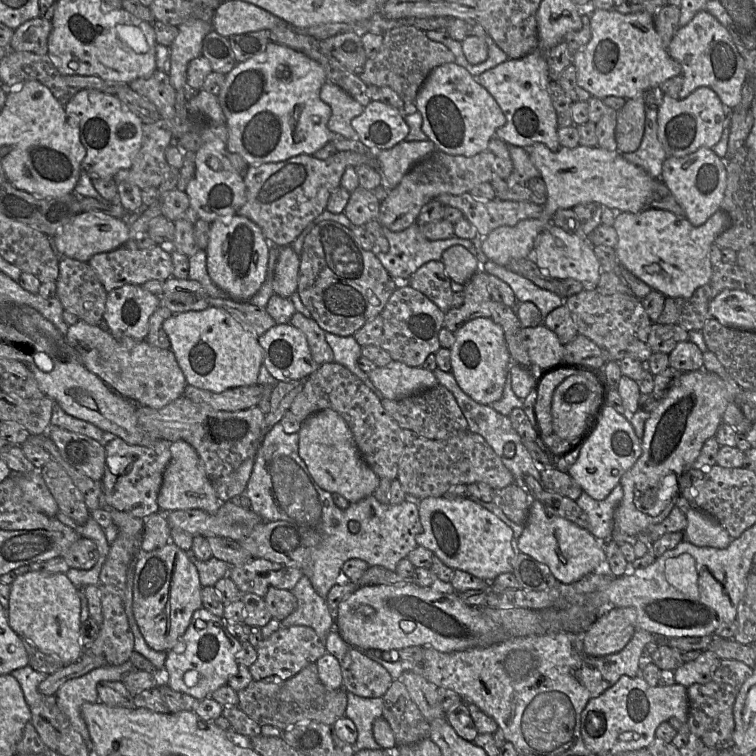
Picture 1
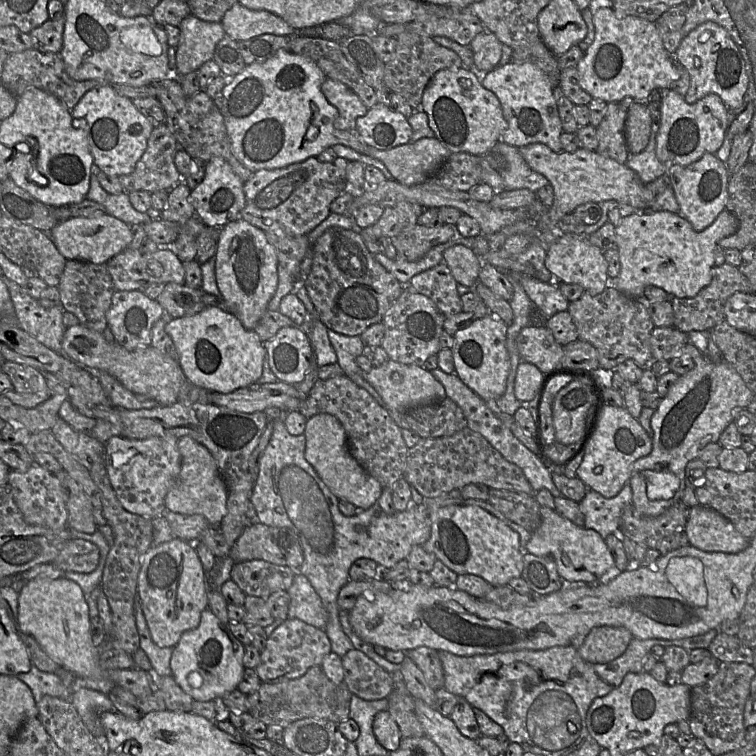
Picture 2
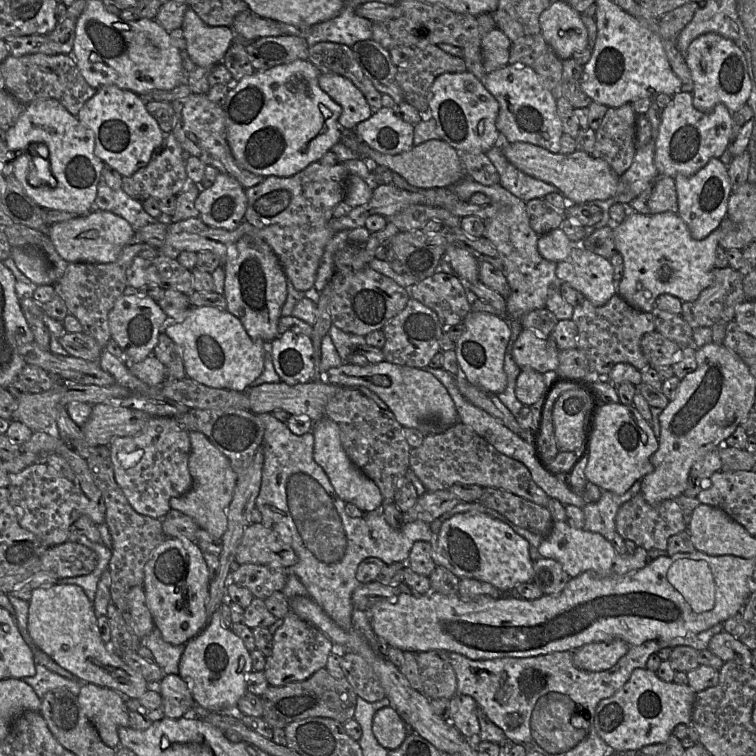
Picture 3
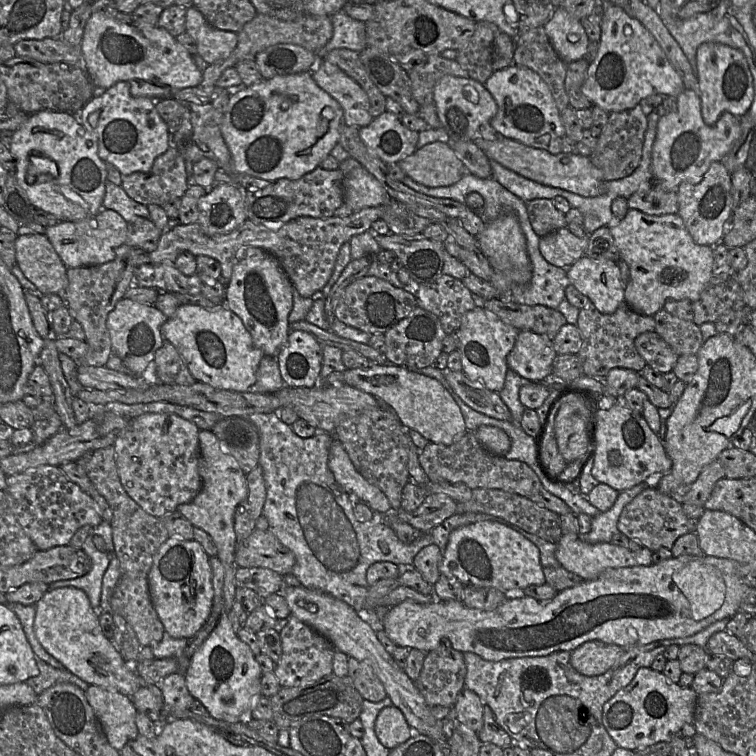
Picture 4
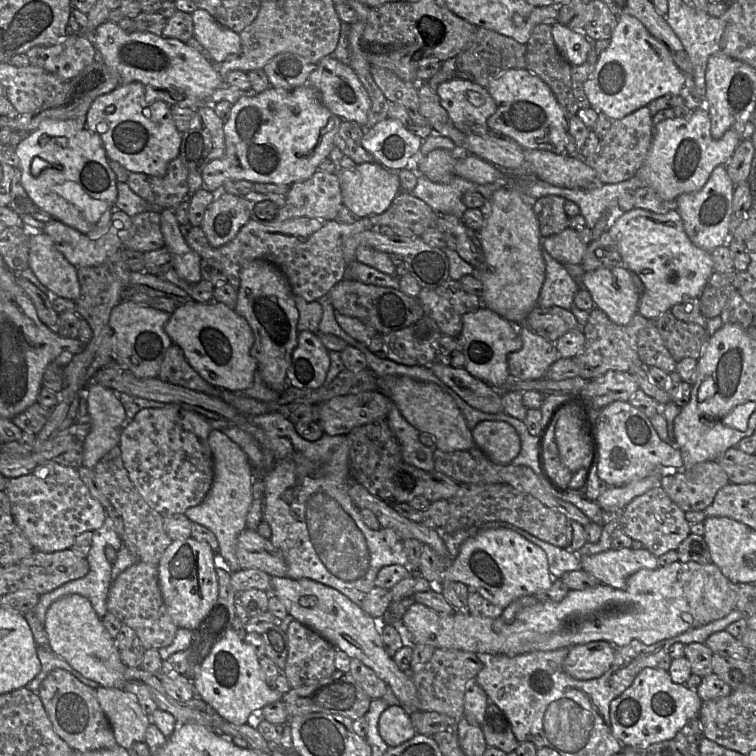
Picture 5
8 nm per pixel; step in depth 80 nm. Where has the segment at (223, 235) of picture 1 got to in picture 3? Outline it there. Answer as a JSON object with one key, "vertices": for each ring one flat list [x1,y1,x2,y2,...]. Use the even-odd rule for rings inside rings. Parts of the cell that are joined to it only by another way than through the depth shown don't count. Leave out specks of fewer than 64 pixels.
{"vertices":[[243,237,229,246,223,268,226,310,241,321,250,337,264,342,273,341,279,335,278,322,287,299,288,282,277,255,264,241]]}

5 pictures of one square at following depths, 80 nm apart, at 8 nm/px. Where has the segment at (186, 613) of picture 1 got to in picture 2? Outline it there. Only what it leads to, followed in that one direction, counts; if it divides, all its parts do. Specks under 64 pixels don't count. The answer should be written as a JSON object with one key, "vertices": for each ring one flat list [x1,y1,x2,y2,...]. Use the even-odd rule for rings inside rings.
{"vertices":[[180,538,152,546,141,560,137,596,152,641,160,648,175,647,183,633,195,629,203,610,208,608,207,573,194,543]]}

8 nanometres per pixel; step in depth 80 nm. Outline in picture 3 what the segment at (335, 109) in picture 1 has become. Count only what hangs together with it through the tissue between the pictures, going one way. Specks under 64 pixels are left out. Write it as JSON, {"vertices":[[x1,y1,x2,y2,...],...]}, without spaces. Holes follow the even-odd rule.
{"vertices":[[321,73,318,84,341,106,338,124,342,128,353,129,373,114,363,93,349,79,338,74]]}

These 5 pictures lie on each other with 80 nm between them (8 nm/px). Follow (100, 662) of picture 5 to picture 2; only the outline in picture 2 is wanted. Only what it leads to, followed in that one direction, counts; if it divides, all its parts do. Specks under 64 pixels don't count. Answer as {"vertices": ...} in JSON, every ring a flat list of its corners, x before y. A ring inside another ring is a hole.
{"vertices":[[65,577,57,579,33,579,25,583,18,592,17,629,21,633,31,636,60,667,70,671,77,677,109,679,136,697,146,696,155,686,153,671,136,669,102,669,99,663,98,647,94,646,90,635,91,618,89,606,81,587]]}

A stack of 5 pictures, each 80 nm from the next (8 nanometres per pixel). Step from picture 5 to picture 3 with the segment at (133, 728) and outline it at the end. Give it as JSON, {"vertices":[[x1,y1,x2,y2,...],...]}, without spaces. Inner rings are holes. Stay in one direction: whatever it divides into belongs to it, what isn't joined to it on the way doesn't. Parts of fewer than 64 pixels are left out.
{"vertices":[[82,682,78,702,108,747,119,746,118,730,130,727,125,698,118,692,93,683]]}

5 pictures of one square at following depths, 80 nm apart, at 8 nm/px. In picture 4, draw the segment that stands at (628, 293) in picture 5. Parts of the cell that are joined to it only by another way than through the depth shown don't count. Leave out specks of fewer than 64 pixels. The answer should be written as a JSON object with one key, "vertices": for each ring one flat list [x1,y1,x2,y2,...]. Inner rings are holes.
{"vertices":[[586,255,566,269,570,284,589,298,602,314,612,314,625,304,625,286,617,262,593,260]]}

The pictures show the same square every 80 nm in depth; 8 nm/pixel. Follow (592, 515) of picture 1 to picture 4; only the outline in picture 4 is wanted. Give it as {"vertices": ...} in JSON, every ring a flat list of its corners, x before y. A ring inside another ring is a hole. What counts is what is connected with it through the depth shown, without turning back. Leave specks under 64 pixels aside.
{"vertices":[[642,482,632,488,620,491,617,500,609,510,592,517,591,530,588,534,581,535,581,539,591,544,610,543,613,535,619,531,617,523,623,508,649,485,651,482]]}

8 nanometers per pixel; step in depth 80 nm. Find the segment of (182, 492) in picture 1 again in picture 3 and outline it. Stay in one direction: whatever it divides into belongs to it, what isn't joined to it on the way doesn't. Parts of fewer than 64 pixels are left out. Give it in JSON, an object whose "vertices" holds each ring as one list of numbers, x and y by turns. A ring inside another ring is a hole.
{"vertices":[[189,431,191,453,188,461,192,487,186,493,169,501,171,509,191,517,200,528,213,537,222,539,227,530,227,511,233,497,238,475,228,458,199,431]]}

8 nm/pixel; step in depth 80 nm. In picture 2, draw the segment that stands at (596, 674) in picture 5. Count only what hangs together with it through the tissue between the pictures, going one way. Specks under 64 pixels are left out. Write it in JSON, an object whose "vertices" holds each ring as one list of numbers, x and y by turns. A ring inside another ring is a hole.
{"vertices":[[598,626,593,628,582,640,573,643,573,645,578,648,578,652,584,661,593,664,605,664,621,656,632,639,631,632,625,628]]}

